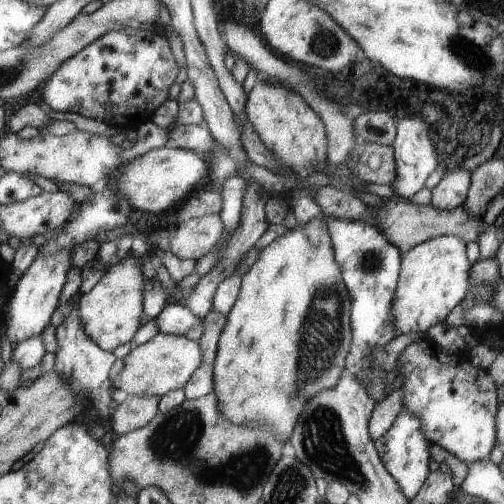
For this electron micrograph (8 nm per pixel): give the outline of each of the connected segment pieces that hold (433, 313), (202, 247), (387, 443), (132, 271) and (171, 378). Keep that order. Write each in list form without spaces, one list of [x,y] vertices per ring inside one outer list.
[[[442,235],[416,245],[402,253],[402,270],[397,282],[396,297],[393,300],[393,327],[397,334],[426,334],[429,328],[445,322],[446,317],[465,300],[470,289],[470,260],[466,258],[466,246],[454,235]]]
[[[218,213],[191,218],[176,226],[168,248],[181,259],[197,261],[215,248],[224,228]]]
[[[404,408],[396,416],[396,420],[388,429],[388,432],[376,440],[377,451],[381,455],[382,462],[385,463],[389,473],[397,479],[398,484],[401,485],[401,490],[409,500],[416,497],[420,490],[424,488],[424,484],[431,473],[428,470],[431,457],[428,453],[429,444],[425,434],[421,431],[420,419]]]
[[[129,252],[127,257],[104,273],[90,292],[80,293],[78,296],[77,313],[83,329],[102,350],[114,352],[114,348],[124,342],[131,342],[134,334],[137,334],[144,310],[144,286],[148,280],[140,271],[138,261],[141,257]]]
[[[156,334],[148,342],[137,347],[123,358],[122,371],[111,379],[112,387],[124,390],[128,395],[162,397],[171,390],[182,389],[189,378],[201,365],[204,351],[197,341],[188,340],[181,335]]]

